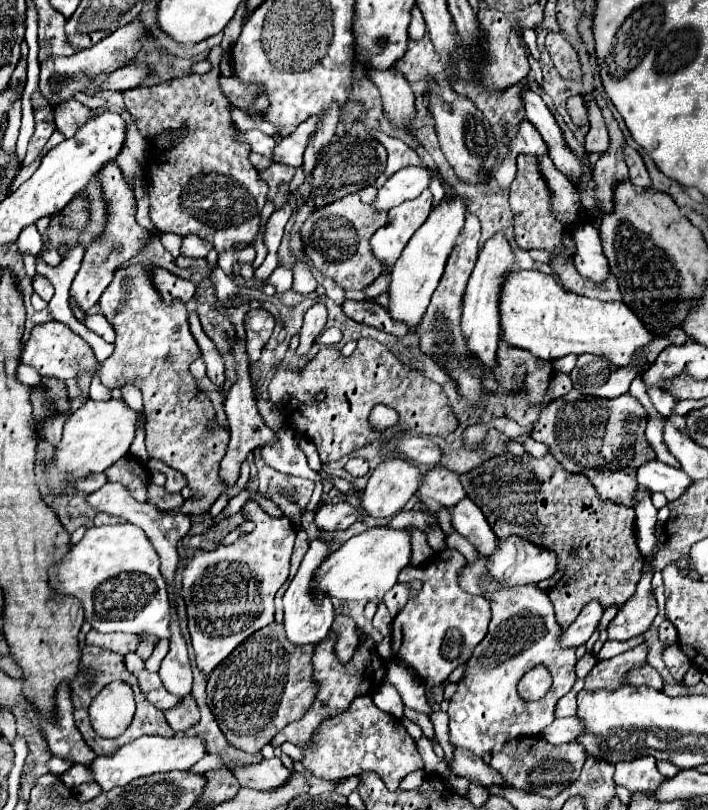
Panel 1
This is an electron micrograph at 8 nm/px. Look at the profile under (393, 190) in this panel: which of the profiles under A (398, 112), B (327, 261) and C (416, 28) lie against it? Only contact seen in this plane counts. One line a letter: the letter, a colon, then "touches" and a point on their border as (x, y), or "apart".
A: apart
B: touches (376, 210)
C: apart

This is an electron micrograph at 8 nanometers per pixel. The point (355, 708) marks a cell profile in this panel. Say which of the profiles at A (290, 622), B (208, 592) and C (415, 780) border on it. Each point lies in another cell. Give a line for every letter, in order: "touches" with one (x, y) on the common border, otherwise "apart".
A: apart
B: apart
C: touches (408, 774)

